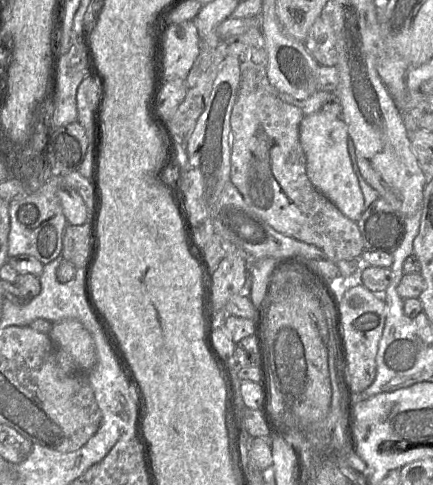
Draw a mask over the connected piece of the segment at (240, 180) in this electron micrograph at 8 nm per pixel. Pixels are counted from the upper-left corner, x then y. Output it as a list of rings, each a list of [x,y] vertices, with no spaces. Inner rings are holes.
[[[242,73],[230,118],[232,146],[230,181],[242,194],[250,209],[274,230],[316,246],[335,263],[359,259],[364,246],[357,223],[343,215],[334,204],[318,192],[307,176],[305,154],[299,138],[299,126],[304,117],[297,106],[266,93],[256,85],[246,85]]]

